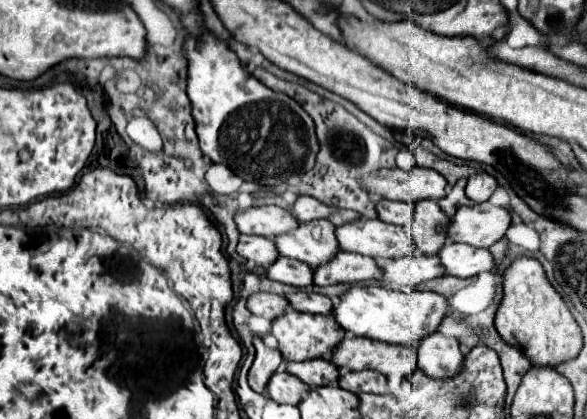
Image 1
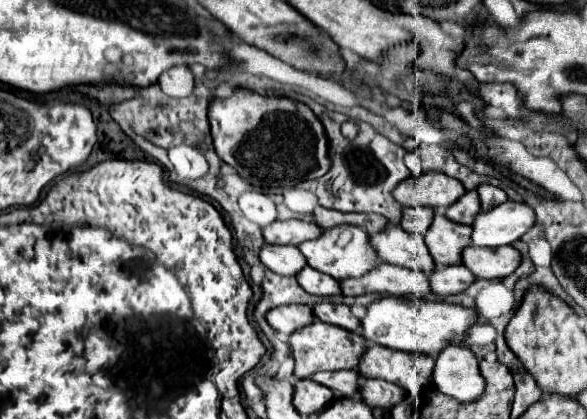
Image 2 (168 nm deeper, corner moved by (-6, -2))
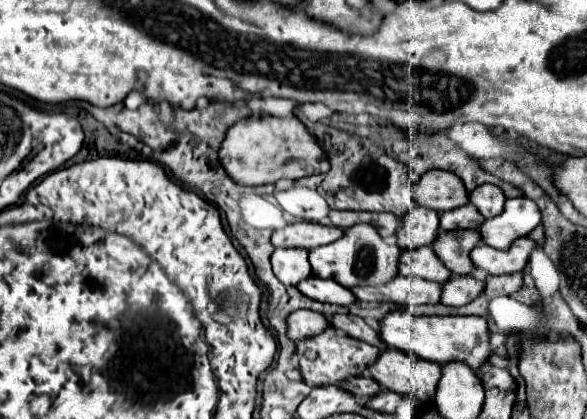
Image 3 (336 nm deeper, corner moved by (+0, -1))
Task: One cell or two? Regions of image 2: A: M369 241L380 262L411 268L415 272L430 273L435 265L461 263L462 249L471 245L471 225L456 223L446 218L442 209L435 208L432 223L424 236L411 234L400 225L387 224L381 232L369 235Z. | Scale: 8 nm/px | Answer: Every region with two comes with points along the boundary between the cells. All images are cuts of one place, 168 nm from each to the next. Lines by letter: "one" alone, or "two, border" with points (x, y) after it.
A: two, border (423, 236), (425, 246), (435, 264)

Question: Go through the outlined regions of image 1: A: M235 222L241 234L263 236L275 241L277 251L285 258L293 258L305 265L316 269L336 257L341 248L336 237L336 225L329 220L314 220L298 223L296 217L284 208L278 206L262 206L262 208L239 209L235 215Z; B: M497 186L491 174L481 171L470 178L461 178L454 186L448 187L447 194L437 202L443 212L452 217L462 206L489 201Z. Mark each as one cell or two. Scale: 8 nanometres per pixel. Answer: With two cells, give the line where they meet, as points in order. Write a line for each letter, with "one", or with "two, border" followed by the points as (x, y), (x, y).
A: two, border (299, 223), (294, 229), (282, 233), (275, 240)
B: two, border (467, 179), (464, 192), (472, 203)

